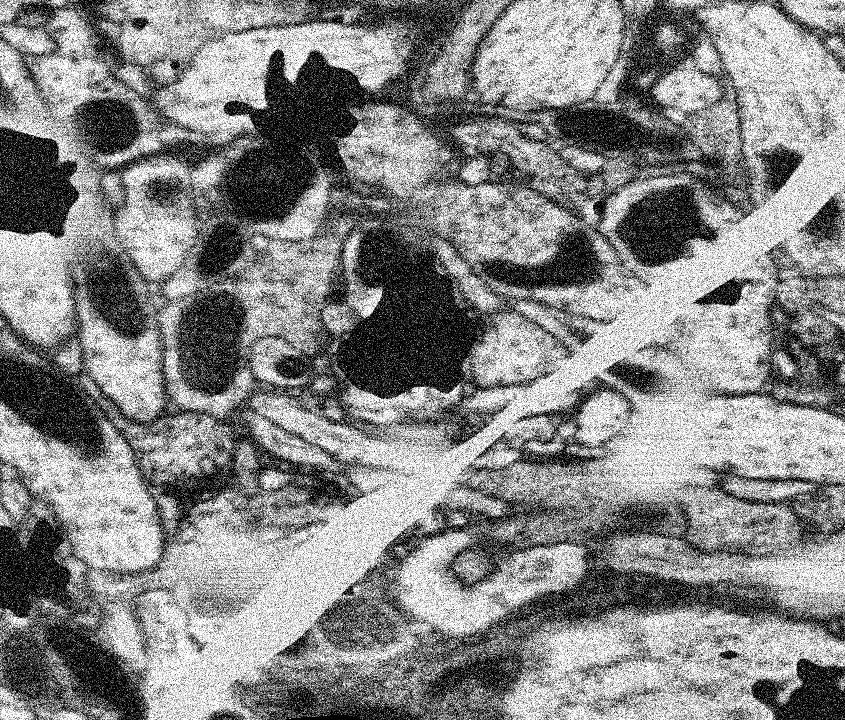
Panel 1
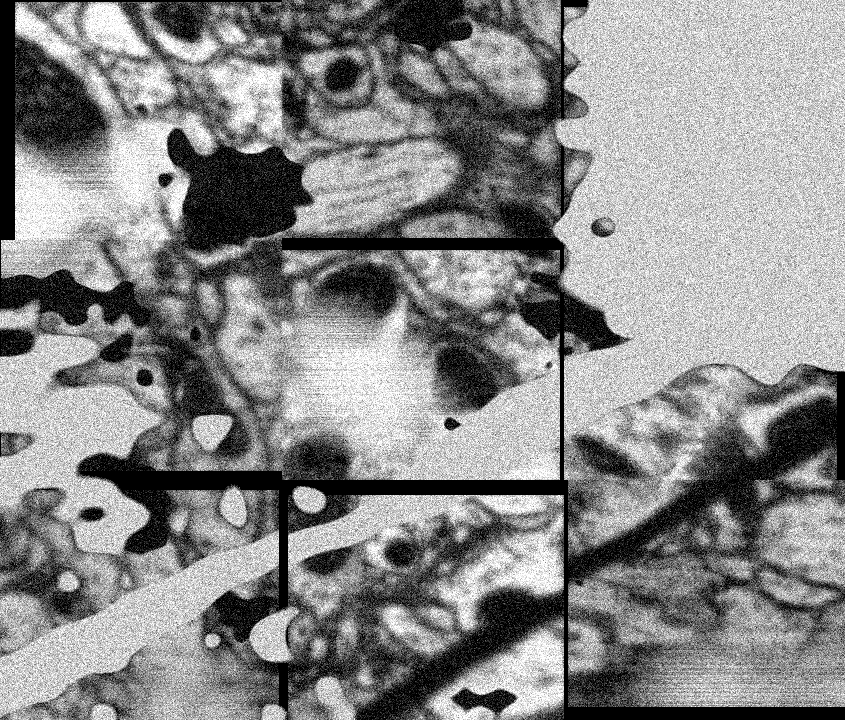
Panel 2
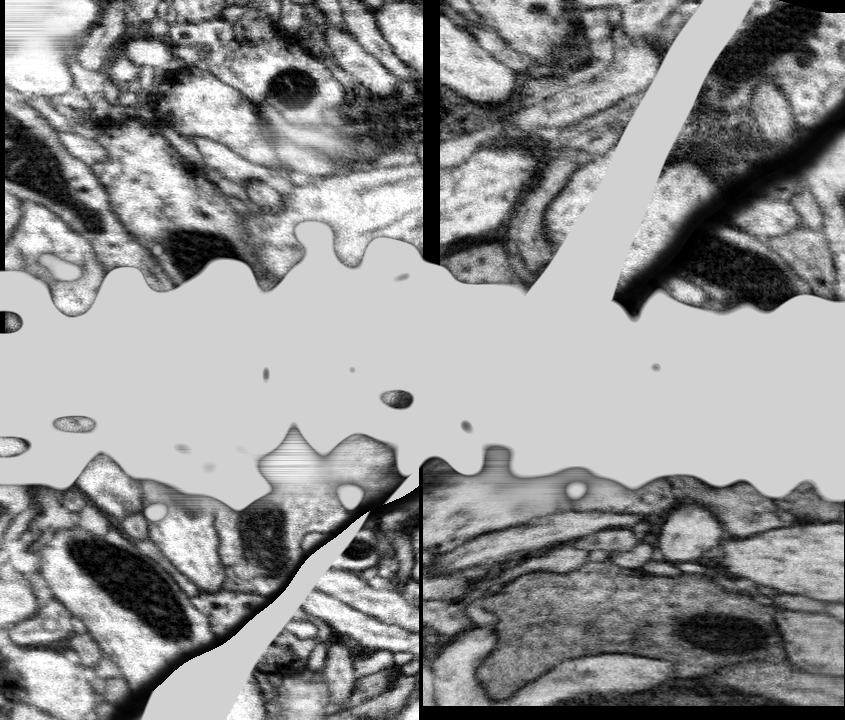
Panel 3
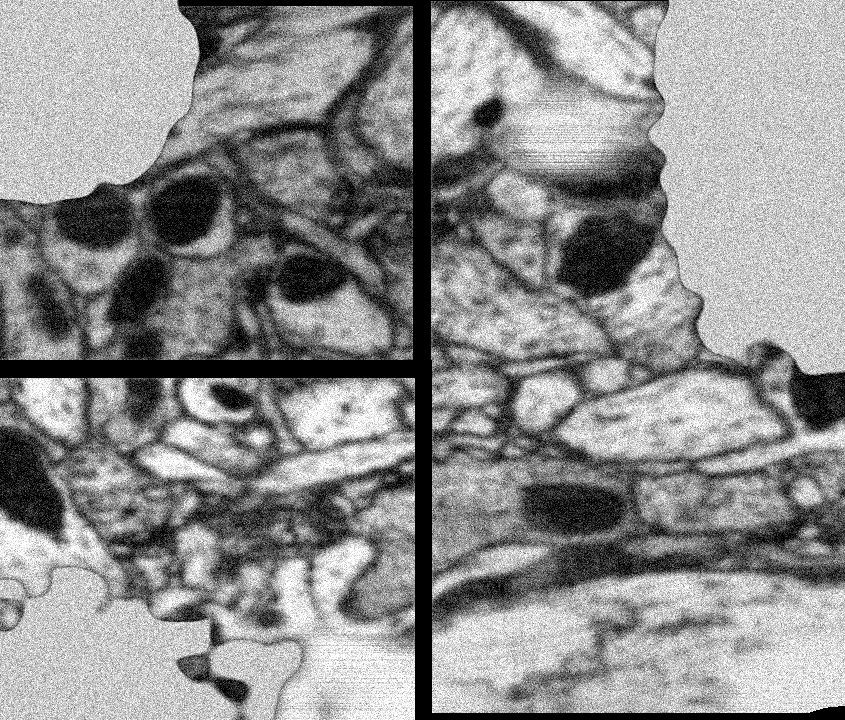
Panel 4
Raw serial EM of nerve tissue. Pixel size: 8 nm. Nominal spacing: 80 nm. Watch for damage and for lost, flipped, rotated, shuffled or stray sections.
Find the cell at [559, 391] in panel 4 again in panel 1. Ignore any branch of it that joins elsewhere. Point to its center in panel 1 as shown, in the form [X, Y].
[605, 412]

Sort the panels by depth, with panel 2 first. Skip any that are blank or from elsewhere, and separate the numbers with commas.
2, 1, 3, 4

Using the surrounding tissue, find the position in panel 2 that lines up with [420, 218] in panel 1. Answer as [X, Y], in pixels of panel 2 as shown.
[491, 345]

